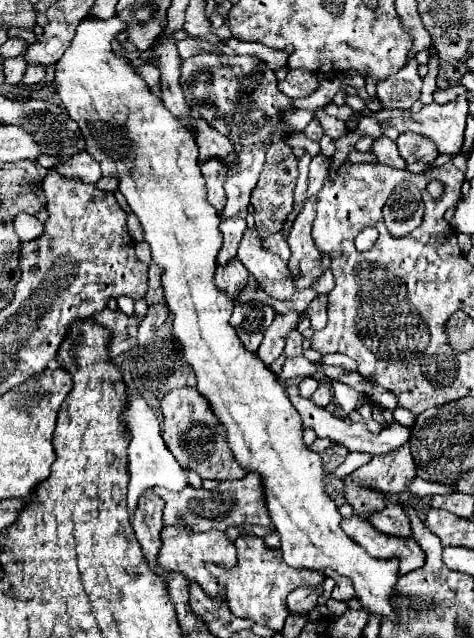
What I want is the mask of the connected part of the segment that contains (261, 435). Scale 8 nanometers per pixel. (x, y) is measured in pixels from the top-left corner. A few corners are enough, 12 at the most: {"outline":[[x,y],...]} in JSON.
{"outline":[[85,16],[55,66],[165,268],[175,338],[283,560],[395,618],[283,384],[229,324],[193,134]]}

